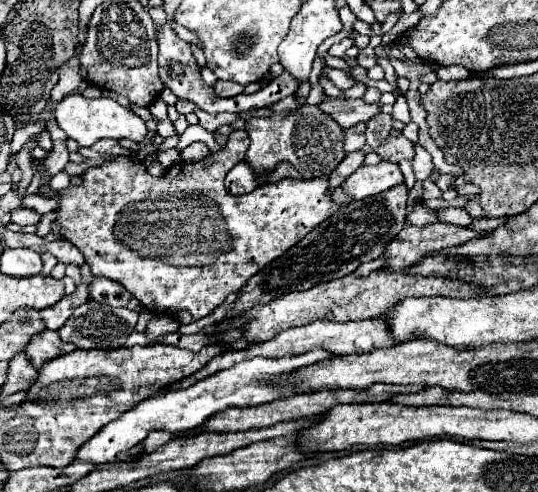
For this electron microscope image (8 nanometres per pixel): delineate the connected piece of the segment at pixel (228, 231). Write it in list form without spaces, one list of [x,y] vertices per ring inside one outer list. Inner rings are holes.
[[[236,130],[230,134],[228,144],[220,152],[214,152],[198,162],[174,164],[160,178],[150,176],[142,164],[136,164],[128,158],[116,158],[114,162],[106,162],[106,166],[100,166],[98,170],[90,170],[90,174],[84,176],[82,186],[68,186],[58,192],[50,188],[52,176],[46,172],[42,160],[38,160],[36,164],[40,172],[40,188],[36,194],[46,198],[62,194],[56,208],[60,238],[72,242],[84,254],[86,264],[90,266],[90,272],[94,276],[122,284],[150,312],[162,314],[186,310],[194,320],[200,320],[214,308],[218,308],[230,294],[238,292],[250,276],[282,256],[320,222],[340,210],[340,204],[332,202],[332,196],[328,194],[326,178],[284,178],[278,182],[260,184],[246,196],[228,194],[224,190],[224,176],[244,160],[246,150],[246,130]],[[216,202],[217,207],[212,209],[212,203]]]

